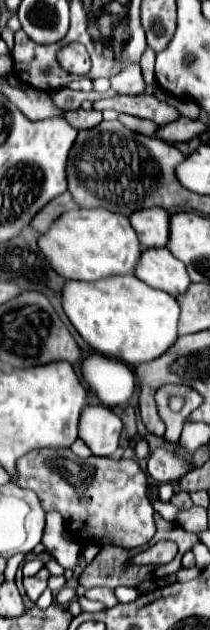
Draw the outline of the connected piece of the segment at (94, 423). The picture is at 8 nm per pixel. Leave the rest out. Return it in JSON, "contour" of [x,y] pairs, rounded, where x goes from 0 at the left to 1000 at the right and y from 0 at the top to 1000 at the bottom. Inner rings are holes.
{"contour":[[[410,644],[381,663],[381,695],[448,724],[533,724],[562,714],[581,667],[505,644]]]}

